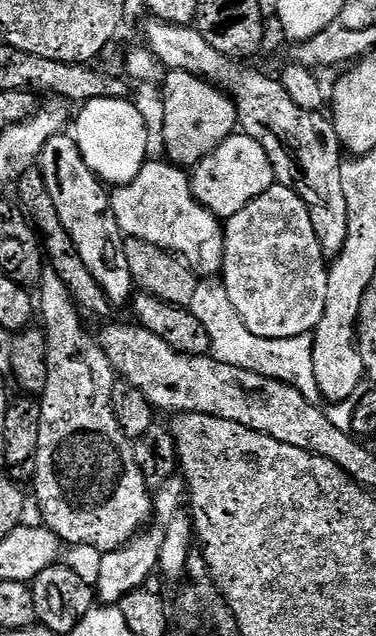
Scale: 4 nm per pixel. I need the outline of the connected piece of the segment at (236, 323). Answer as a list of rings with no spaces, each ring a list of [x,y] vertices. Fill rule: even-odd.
[[[202,277],[196,286],[188,309],[204,324],[211,338],[210,355],[213,359],[237,369],[251,370],[264,377],[275,378],[292,388],[300,390],[309,399],[316,397],[314,336],[312,333],[296,335],[295,338],[267,339],[253,334],[242,316],[231,303],[225,283],[218,277]]]

